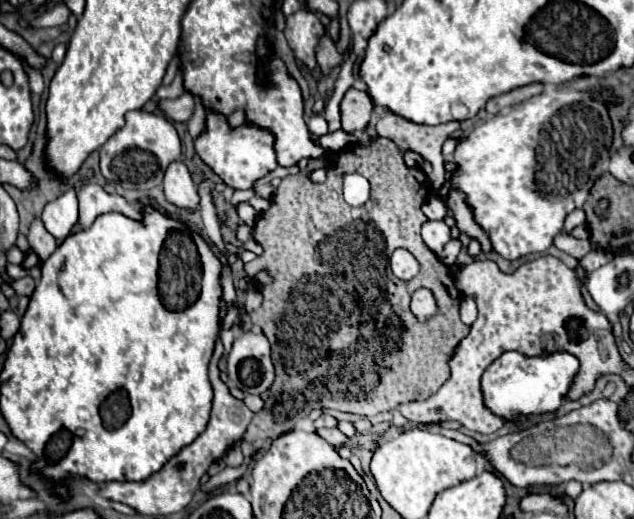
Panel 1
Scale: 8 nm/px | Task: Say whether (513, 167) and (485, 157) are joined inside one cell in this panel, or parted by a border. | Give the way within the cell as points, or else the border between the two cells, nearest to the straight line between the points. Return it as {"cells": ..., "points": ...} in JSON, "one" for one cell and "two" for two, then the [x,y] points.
{"cells":"one","points":[[501,162]]}

